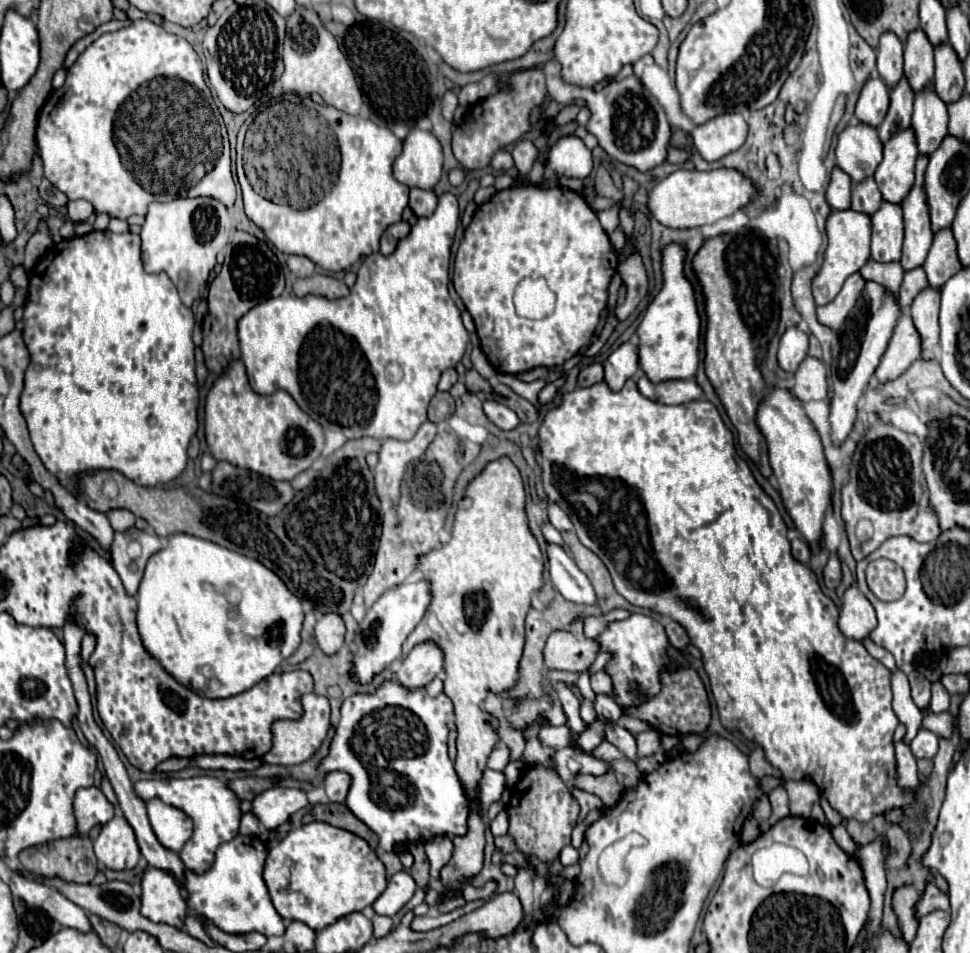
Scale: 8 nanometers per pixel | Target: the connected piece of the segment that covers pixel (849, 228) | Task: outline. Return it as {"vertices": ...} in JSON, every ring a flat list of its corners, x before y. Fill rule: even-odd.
{"vertices":[[854,210,832,212,828,216,826,230,828,230,828,248,824,252,824,264,812,282,812,292,818,306,832,302,838,290,842,290,842,282,846,282,850,274,856,274,870,260,870,218,866,214,858,214]]}

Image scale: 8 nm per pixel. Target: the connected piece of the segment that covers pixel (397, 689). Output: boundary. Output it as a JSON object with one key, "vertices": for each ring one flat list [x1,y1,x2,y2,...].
{"vertices":[[396,678,384,680,376,688,376,692,372,692,372,694,370,692,360,692,360,694,354,694,354,696,350,696,350,698,344,700,344,704,342,704,342,718,340,718,340,722,336,726,336,734,334,734,334,738,330,742,328,754,318,764,318,770,322,774,334,772,334,770,340,770,340,772,350,774,352,784,350,784,350,794,346,798,346,806,352,810,352,814,356,818,360,818,366,826,370,826,372,832,376,832,376,836,380,838,380,848,392,850,396,844,404,844,406,840,408,842,426,842,426,840,430,840,430,836,442,836,444,834,444,836,450,836,452,838,452,836,466,834,466,818,468,818,468,812,470,812,468,798,466,798,466,794,462,790,462,784,460,784,460,780,458,780,458,776,454,772,454,764,448,758,448,746,446,746,448,744,448,724,446,724,448,720,446,718,448,718,448,714,452,710,454,710,454,706,452,706,450,698,446,698,446,694,440,694,440,696,432,698,432,696,428,696,428,692,424,688,406,690,406,686,402,686]]}

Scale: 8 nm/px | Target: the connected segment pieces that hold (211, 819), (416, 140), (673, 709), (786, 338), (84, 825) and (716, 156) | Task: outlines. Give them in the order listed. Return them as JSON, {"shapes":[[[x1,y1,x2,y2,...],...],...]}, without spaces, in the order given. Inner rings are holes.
{"shapes":[[[196,776,196,778,160,778,160,780,140,780,134,784,136,794,146,802,150,798,160,798,162,802,176,806,184,810,192,822,194,822,194,834,180,850,180,860,184,862,184,868,194,874,204,874,214,864,214,852,222,842,230,842,238,834,240,828,240,798,234,794,234,790,212,776]],[[412,128,410,134,404,138,404,148,400,152,400,156,394,160,394,178,410,188,422,188,422,190,432,190,440,176,442,176,442,146,436,140,436,136,428,130,420,130,420,128]],[[676,670,676,672,664,672,662,674,662,692,654,696,650,702,638,708,630,708,634,716,646,720,652,724,658,732,678,736,680,734,702,734,710,724,710,702,706,688,696,674,696,670]],[[796,326,788,328,782,334,780,346,778,346,780,368,784,368,788,372,796,372,796,368,800,366,802,358,806,358,806,354,808,354,808,334,798,330]],[[92,786,76,792,74,812,78,818,78,834,88,836,94,824,106,824,114,816,114,806,106,800,102,790]],[[720,114,706,124,694,126,690,132,694,148,706,162,720,160,722,156,738,150,748,136,748,124,742,114]]]}

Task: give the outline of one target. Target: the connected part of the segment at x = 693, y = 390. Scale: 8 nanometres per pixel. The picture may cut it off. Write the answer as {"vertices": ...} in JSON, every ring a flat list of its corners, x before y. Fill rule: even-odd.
{"vertices":[[646,376,638,380,640,392,656,402,662,404,684,404,702,398,702,388,696,384,694,378,688,380,666,380,666,382,650,382]]}

